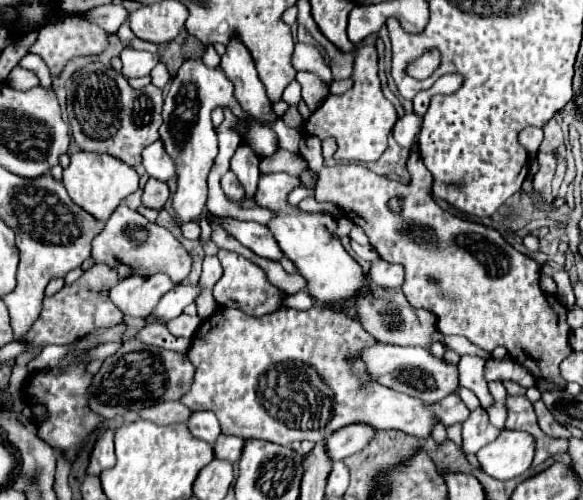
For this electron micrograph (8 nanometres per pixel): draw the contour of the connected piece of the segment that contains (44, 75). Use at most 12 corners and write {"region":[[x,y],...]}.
{"region":[[28,55],[20,67],[34,71],[40,85],[50,87],[50,71],[40,55]]}

